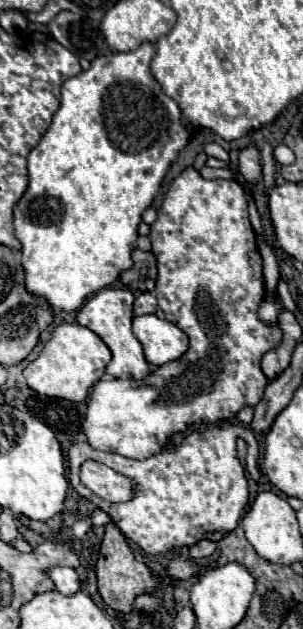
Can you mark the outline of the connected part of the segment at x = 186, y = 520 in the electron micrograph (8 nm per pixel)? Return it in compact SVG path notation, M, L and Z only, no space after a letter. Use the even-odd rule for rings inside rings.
M219 422L219 424L209 424L205 430L193 430L185 436L183 442L179 444L167 444L161 452L145 458L145 460L131 460L119 454L105 454L99 450L93 450L87 442L77 442L69 448L67 460L69 460L69 480L71 486L79 492L79 496L87 498L93 502L97 508L107 512L115 526L131 540L135 542L141 550L149 554L163 554L169 552L169 548L181 548L181 546L193 546L203 538L211 540L221 540L225 534L233 532L239 524L239 518L243 514L243 508L247 506L249 494L247 494L247 478L245 470L237 458L237 444L235 440L239 436L253 436L251 428L239 422ZM85 460L99 460L107 466L113 466L115 470L137 470L137 492L135 498L123 504L111 504L107 500L101 500L99 496L91 494L81 482L79 482L79 468Z

